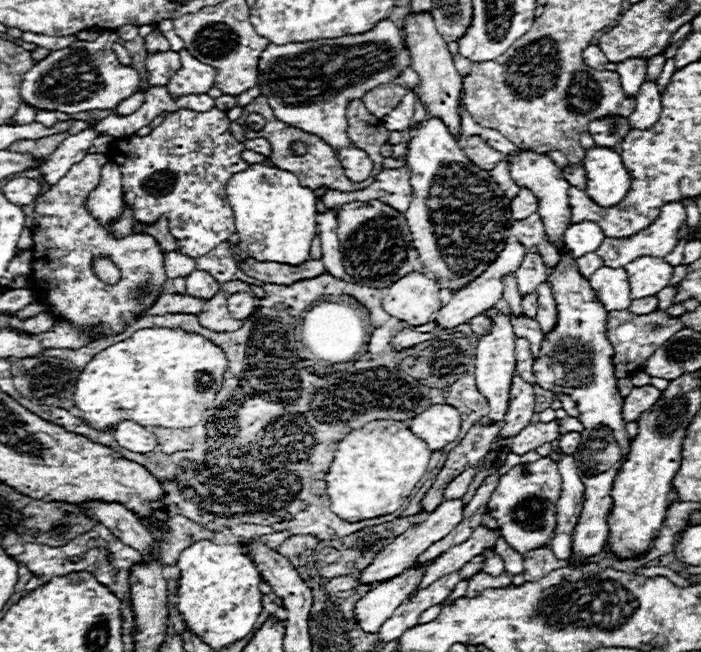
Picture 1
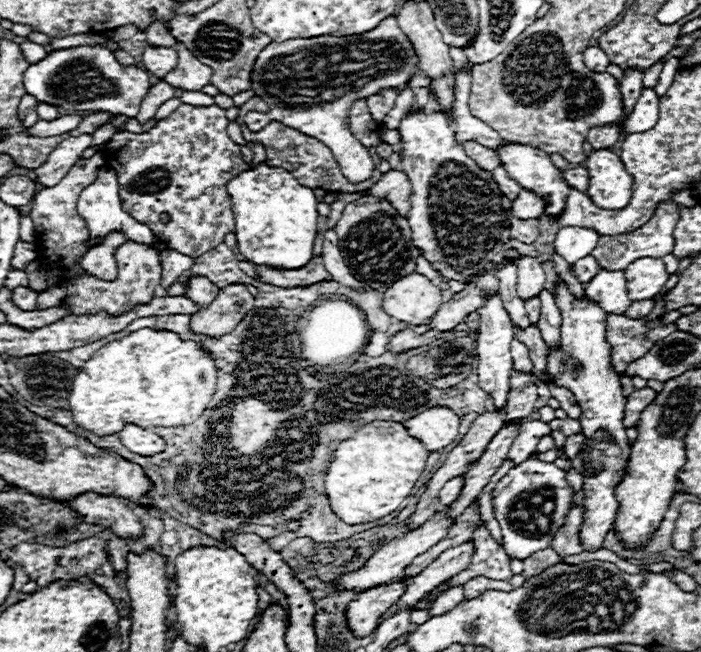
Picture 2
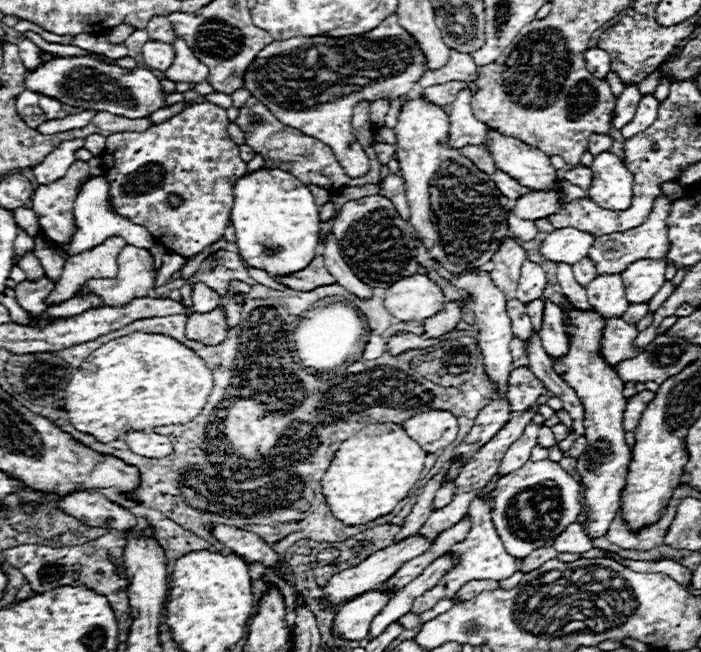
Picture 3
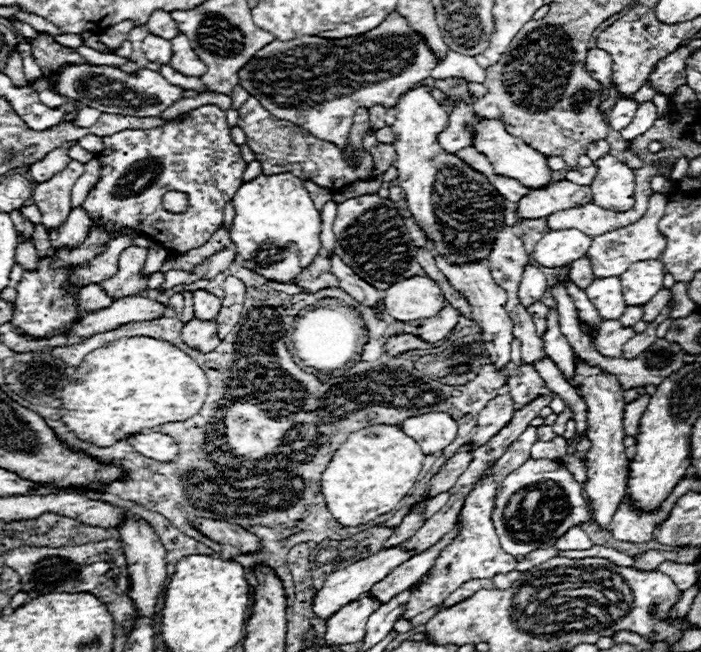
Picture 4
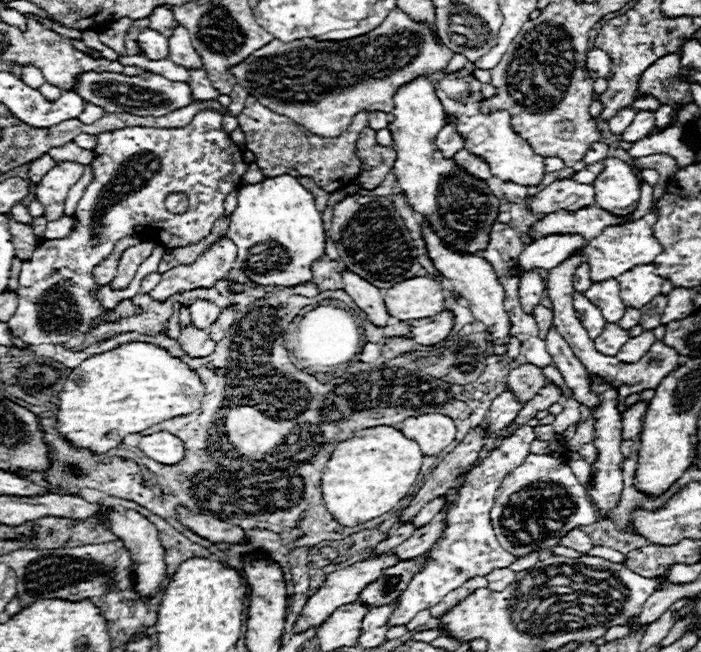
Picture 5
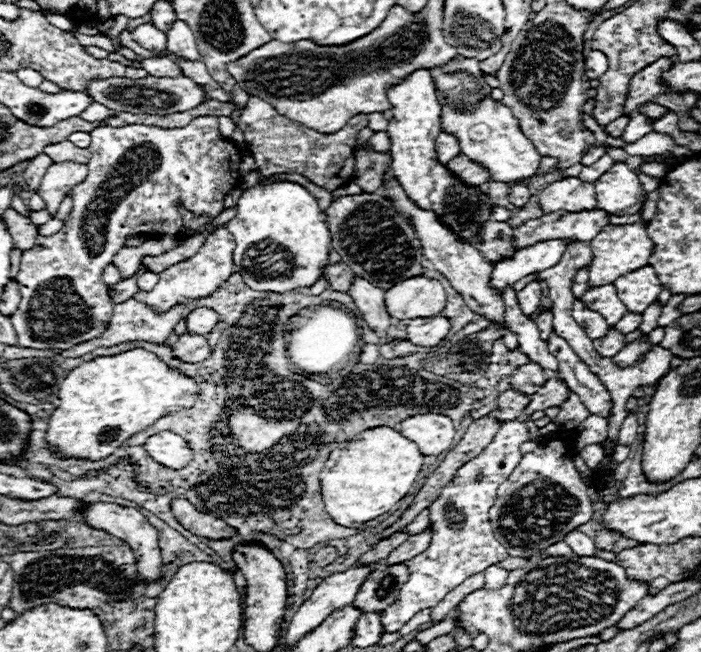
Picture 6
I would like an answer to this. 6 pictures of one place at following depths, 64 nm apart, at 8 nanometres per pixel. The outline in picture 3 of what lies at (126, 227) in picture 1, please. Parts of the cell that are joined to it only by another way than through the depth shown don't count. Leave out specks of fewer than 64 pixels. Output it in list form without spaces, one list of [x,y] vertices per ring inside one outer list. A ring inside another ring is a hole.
[[[112,236],[98,244],[94,250],[66,258],[62,278],[58,280],[58,286],[50,294],[48,302],[60,304],[70,300],[92,278],[112,278],[118,272],[116,258],[126,244],[128,242],[124,238]]]

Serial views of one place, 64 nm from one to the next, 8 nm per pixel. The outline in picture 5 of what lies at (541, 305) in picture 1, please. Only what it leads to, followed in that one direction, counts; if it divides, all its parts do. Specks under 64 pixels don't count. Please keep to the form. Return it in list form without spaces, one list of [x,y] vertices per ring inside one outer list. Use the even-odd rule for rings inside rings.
[[[552,328],[546,336],[546,348],[550,350],[550,356],[554,358],[554,366],[562,374],[566,386],[572,390],[576,400],[590,410],[598,408],[600,398],[590,388],[590,372],[584,368],[584,364],[574,356],[568,342]]]

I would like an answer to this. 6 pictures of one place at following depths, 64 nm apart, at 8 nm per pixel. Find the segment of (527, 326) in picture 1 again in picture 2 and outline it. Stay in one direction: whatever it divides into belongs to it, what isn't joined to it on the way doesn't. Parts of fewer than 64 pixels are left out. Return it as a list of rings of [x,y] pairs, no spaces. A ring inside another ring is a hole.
[[[528,326],[526,330],[516,330],[514,336],[526,344],[528,352],[530,352],[530,360],[534,364],[532,368],[532,374],[536,378],[540,378],[540,374],[546,370],[546,362],[548,362],[548,350],[546,350],[546,344],[540,336],[540,330],[538,326]]]

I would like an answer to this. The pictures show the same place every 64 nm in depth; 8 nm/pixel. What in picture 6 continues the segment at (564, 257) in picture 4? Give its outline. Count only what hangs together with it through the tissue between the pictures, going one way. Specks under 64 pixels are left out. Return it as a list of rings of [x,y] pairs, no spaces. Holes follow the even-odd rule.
[[[546,240],[518,250],[512,258],[506,258],[494,266],[490,286],[502,292],[506,286],[512,286],[520,278],[554,266],[560,260],[564,248],[566,240]]]

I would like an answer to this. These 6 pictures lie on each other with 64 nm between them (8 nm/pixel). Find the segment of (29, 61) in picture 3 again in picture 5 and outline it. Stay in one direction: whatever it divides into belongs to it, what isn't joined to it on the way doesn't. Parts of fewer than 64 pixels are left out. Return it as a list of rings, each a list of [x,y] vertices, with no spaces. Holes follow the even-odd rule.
[[[24,66],[22,68],[22,82],[26,82],[26,86],[42,86],[44,78],[42,78],[42,72],[36,68],[36,66]]]

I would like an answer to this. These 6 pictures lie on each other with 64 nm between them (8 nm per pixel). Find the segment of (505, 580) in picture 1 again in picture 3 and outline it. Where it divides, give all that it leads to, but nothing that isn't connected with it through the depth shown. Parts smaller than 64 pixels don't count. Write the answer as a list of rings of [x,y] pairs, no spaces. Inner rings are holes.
[[[474,580],[474,582],[466,582],[466,586],[462,586],[458,592],[456,592],[456,596],[454,596],[454,600],[458,602],[458,600],[470,600],[470,598],[474,598],[476,594],[480,594],[480,592],[484,592],[484,590],[496,590],[498,588],[498,582],[496,580]]]

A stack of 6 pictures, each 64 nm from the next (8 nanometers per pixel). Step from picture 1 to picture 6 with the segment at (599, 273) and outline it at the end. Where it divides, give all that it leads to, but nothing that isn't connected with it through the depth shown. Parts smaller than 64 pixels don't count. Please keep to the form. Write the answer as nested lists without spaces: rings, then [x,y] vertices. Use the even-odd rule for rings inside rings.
[[[614,284],[590,288],[580,300],[586,308],[602,314],[606,322],[610,322],[610,326],[614,326],[626,314],[626,306],[622,306],[622,300],[618,298]]]

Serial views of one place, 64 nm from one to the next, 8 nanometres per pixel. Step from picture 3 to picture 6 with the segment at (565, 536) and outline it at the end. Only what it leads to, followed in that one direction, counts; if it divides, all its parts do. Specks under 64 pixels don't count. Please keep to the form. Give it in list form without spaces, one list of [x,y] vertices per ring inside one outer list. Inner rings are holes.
[[[572,530],[570,534],[566,534],[564,542],[572,548],[572,552],[576,556],[594,556],[596,554],[596,546],[594,546],[592,538],[588,538],[586,534],[582,534],[578,530]]]

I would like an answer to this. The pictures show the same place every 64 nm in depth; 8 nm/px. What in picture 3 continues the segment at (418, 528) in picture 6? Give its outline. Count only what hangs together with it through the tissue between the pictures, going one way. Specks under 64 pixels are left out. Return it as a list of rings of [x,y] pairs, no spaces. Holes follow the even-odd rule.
[[[450,482],[450,484],[444,484],[444,486],[442,486],[442,488],[436,492],[436,498],[434,498],[434,510],[440,510],[442,506],[450,504],[450,500],[452,500],[454,492],[456,492],[456,486],[454,486],[454,482]]]

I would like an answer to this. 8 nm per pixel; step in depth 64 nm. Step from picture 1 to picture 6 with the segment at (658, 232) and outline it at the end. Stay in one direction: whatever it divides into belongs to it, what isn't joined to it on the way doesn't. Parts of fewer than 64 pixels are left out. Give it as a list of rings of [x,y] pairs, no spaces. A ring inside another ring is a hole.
[[[636,222],[636,224],[624,224],[624,226],[608,224],[602,228],[602,232],[590,242],[590,248],[594,248],[594,260],[588,268],[588,286],[590,288],[604,286],[606,282],[614,282],[616,278],[648,264],[654,244],[650,242],[644,226],[646,224]]]

